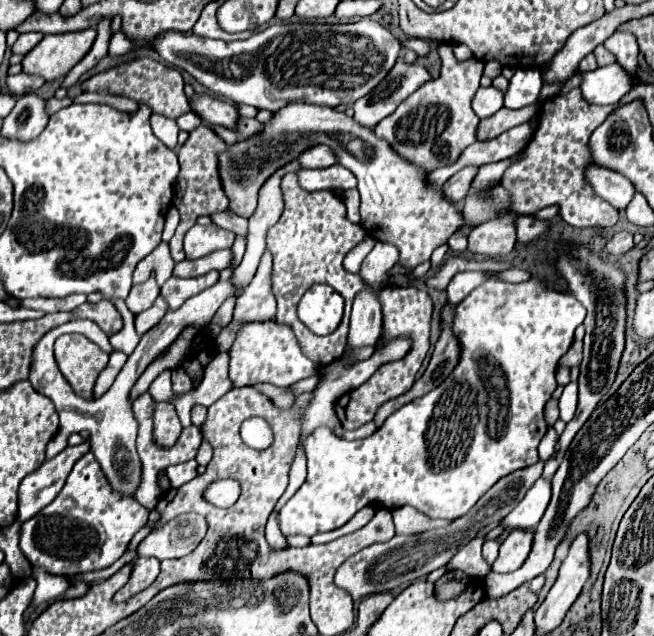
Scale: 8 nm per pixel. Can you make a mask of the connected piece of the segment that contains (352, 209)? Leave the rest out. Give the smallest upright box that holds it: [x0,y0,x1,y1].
[342,189,360,223]

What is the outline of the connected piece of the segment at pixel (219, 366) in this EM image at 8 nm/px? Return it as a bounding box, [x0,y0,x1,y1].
[176,351,234,413]

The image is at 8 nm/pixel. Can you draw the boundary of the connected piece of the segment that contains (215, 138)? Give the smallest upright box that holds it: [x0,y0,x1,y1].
[169,125,230,262]

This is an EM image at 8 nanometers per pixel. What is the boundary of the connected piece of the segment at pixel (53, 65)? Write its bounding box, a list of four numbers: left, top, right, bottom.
[22,29,96,81]

